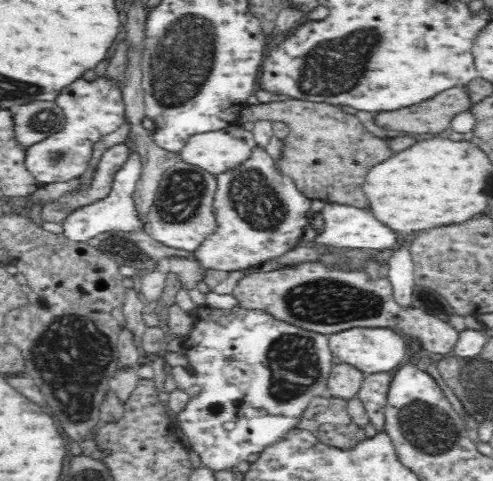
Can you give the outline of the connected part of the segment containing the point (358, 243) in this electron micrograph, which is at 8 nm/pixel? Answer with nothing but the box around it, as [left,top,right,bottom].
[316,203,398,250]

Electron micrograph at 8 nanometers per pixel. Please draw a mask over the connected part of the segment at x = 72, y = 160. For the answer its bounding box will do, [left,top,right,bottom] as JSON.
[23,78,124,186]

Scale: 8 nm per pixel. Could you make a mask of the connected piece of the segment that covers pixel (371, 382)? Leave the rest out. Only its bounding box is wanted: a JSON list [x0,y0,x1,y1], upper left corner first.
[355,373,392,429]

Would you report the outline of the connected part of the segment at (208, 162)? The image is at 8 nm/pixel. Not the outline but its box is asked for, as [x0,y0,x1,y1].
[180,125,256,175]

